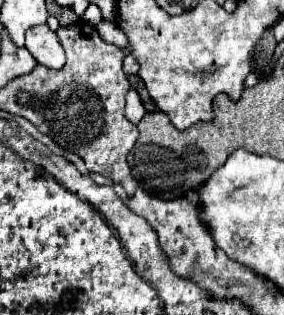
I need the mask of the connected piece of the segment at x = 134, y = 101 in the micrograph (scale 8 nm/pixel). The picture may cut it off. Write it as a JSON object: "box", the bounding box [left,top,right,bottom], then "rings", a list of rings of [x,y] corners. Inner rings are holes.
{"box":[125,88,145,122],"rings":[[[131,88],[129,90],[129,94],[127,94],[127,106],[125,106],[125,116],[131,120],[131,122],[139,122],[141,118],[143,118],[143,114],[145,114],[145,108],[143,108],[143,104],[141,104],[141,100],[139,100],[139,94]]]}

